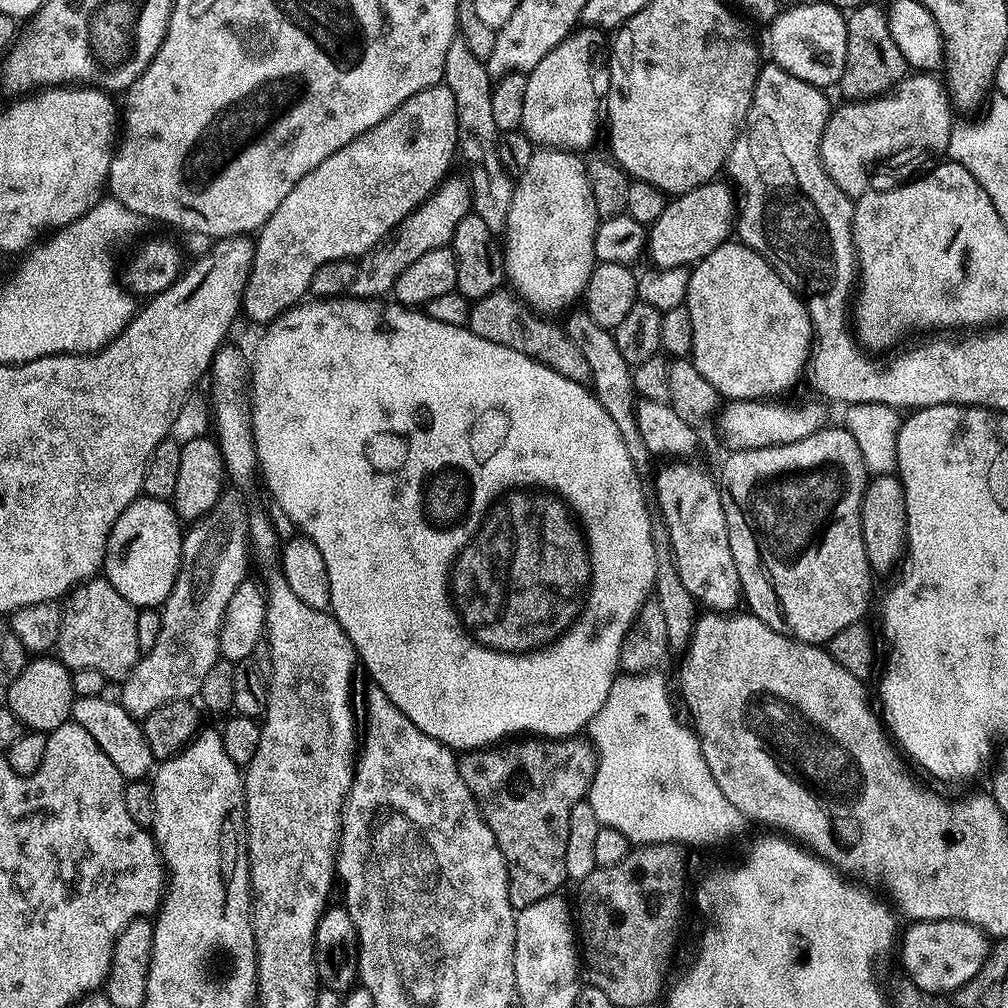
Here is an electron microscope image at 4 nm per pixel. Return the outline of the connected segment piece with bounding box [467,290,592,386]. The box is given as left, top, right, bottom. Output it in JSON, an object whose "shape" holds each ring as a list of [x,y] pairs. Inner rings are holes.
{"shape":[[[501,290],[486,294],[486,298],[472,304],[467,328],[478,334],[478,338],[486,338],[486,342],[498,342],[502,346],[510,346],[510,350],[518,350],[518,354],[526,354],[536,363],[562,374],[562,378],[570,382],[591,385],[590,366],[582,350],[574,346],[574,342],[561,325],[559,328],[548,320],[551,319],[537,314],[511,291]]]}

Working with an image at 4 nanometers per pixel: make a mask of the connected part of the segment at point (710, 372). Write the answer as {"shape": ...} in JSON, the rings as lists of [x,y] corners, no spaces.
{"shape":[[[726,242],[699,260],[690,271],[686,306],[692,312],[690,322],[694,326],[691,362],[721,397],[728,400],[780,398],[799,382],[803,372],[805,375],[814,339],[808,305],[772,269],[772,263],[748,245]]]}

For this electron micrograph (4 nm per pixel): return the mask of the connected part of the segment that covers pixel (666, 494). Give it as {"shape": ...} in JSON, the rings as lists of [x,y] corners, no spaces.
{"shape":[[[668,462],[660,473],[655,473],[659,515],[668,531],[668,543],[682,586],[690,590],[697,605],[705,604],[708,607],[705,609],[716,614],[732,614],[742,604],[742,577],[737,572],[737,558],[730,554],[721,491],[715,479],[712,481],[688,463]]]}

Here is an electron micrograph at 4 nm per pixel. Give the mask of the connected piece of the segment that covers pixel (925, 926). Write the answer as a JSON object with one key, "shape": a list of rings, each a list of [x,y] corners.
{"shape":[[[918,920],[907,925],[909,928],[902,932],[904,942],[900,946],[900,960],[904,963],[904,968],[908,971],[907,979],[914,986],[921,988],[926,994],[932,992],[955,993],[957,988],[961,988],[986,962],[990,951],[989,937],[978,926],[970,922],[961,920]]]}

